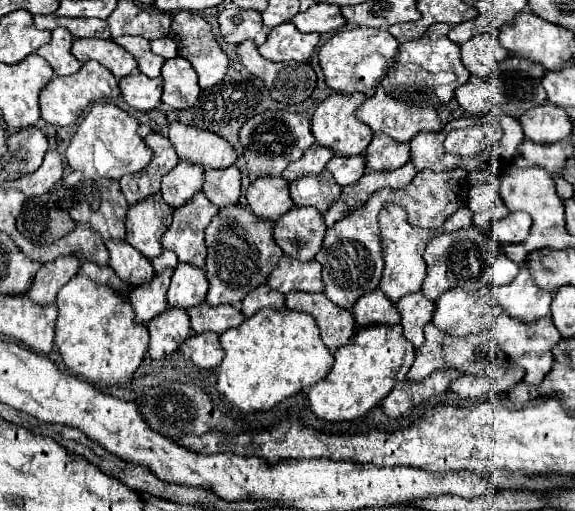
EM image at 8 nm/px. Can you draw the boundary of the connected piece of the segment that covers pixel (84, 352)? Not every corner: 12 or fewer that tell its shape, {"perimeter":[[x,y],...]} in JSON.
{"perimeter":[[86,276],[58,292],[56,346],[94,384],[132,378],[148,328]]}

